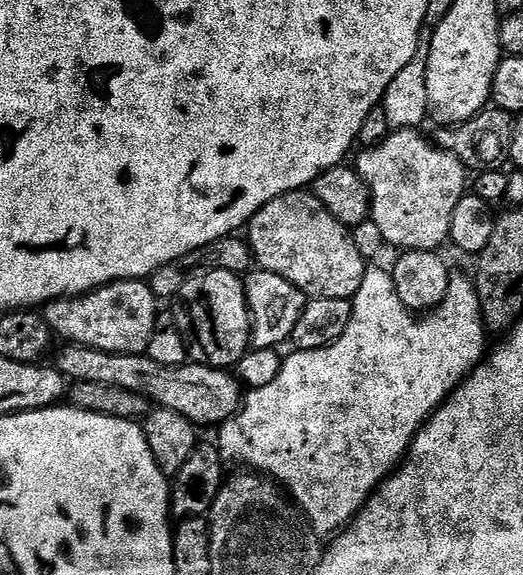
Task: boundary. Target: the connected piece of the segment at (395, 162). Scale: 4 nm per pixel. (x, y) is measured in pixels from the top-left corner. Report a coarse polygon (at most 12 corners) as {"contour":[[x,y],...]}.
{"contour":[[422,131],[360,151],[384,245],[442,249],[469,172]]}

